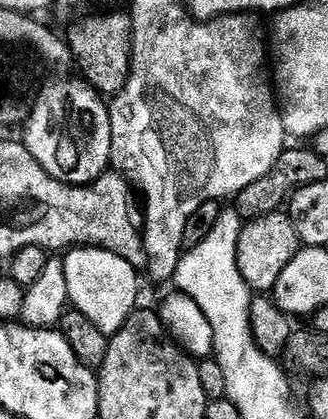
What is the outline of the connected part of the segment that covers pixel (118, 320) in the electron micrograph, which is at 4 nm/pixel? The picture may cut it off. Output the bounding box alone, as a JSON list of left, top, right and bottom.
[64,247,139,337]

